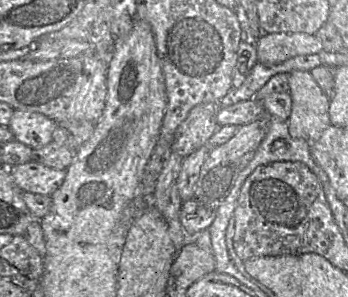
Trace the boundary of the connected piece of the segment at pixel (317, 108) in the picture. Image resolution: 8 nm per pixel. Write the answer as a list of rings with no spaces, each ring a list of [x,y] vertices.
[[[293,71],[288,76],[292,108],[287,119],[292,138],[312,143],[331,124],[330,99],[323,93],[309,71]]]

